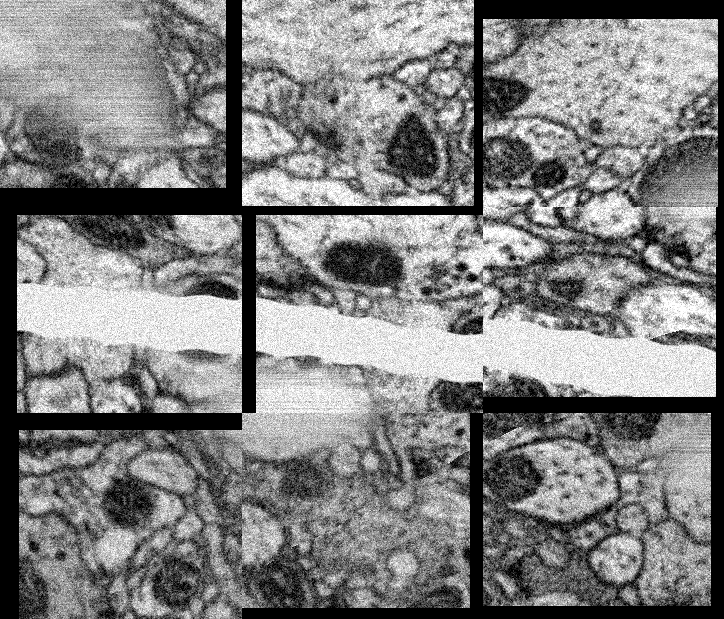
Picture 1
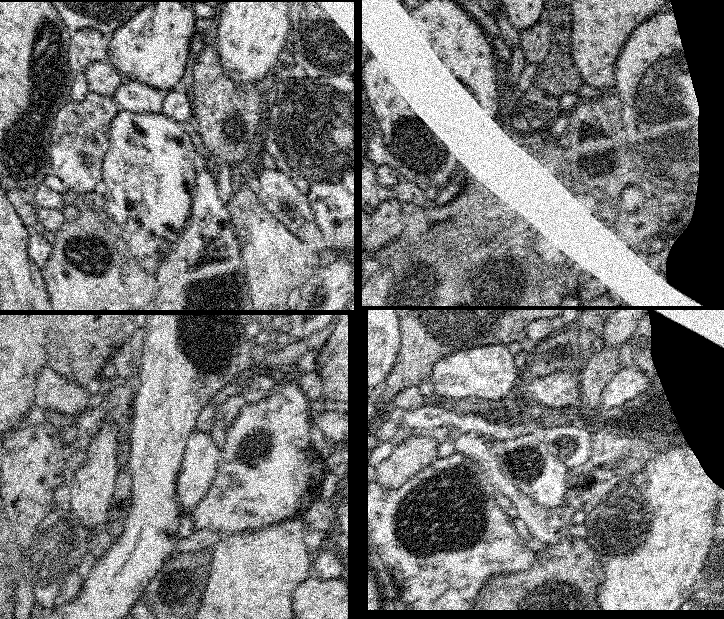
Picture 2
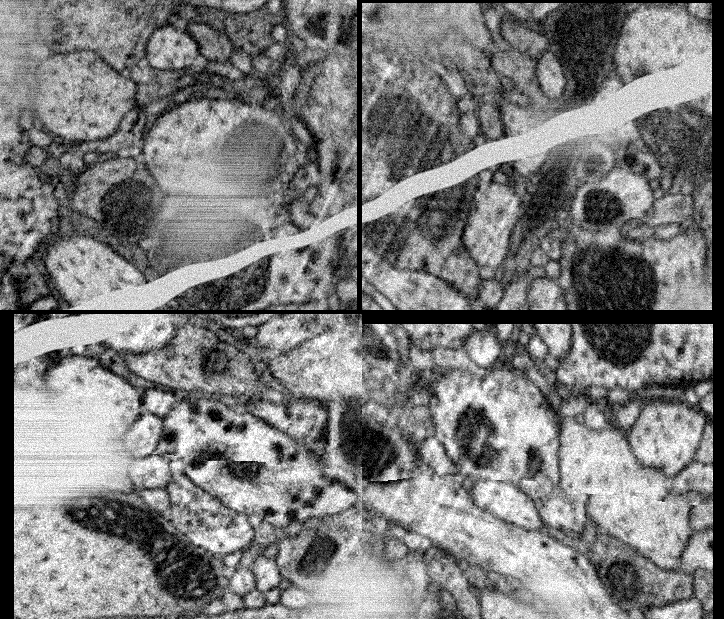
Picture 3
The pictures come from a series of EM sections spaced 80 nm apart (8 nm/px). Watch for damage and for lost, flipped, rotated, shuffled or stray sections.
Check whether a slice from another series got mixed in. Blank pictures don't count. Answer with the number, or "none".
none

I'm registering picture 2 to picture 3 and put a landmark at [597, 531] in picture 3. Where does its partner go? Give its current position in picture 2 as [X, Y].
[205, 547]

